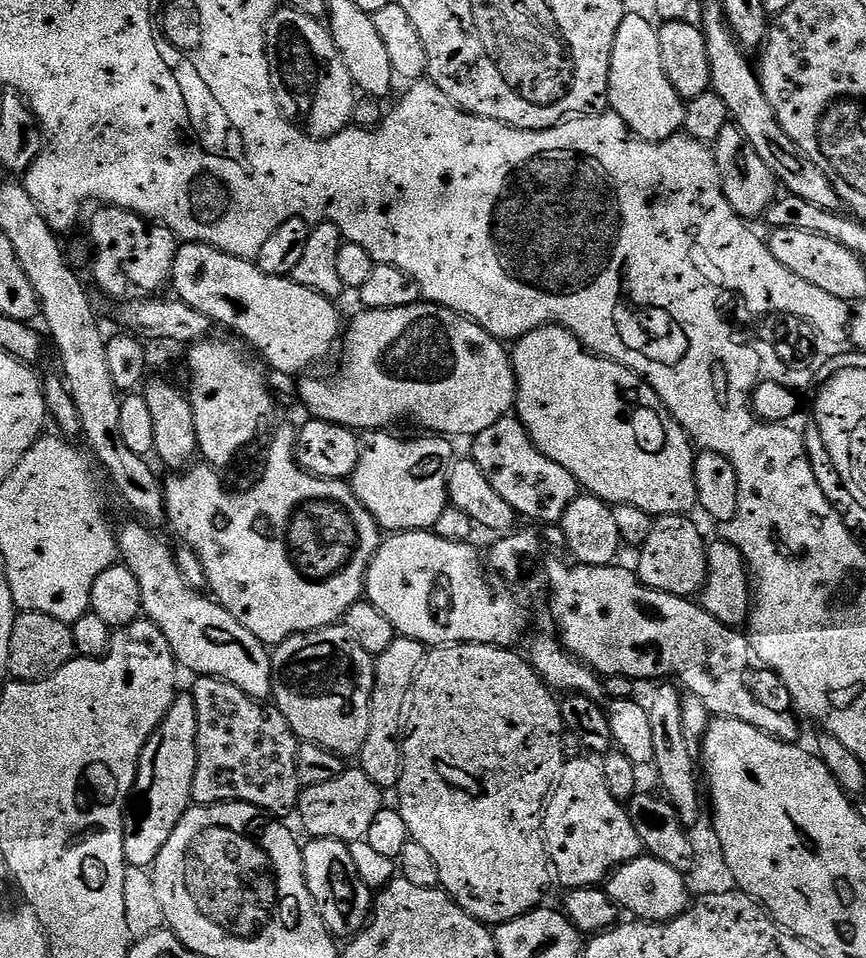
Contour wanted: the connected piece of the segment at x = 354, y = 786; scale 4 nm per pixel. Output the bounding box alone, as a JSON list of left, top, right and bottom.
[298,770,382,842]

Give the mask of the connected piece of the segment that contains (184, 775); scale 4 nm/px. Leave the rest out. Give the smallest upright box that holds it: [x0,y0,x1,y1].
[124,694,198,869]

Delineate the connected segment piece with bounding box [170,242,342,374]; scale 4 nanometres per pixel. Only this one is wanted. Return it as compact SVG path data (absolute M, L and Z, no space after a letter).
M181 243L170 284L179 300L206 314L213 325L221 324L253 344L260 351L259 359L276 372L307 373L311 364L331 354L342 336L340 312L329 297L298 286L287 276L266 274L255 262L226 254L212 244Z

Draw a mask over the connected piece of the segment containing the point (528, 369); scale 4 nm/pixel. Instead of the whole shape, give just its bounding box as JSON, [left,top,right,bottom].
[510,324,696,518]

